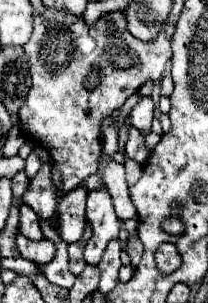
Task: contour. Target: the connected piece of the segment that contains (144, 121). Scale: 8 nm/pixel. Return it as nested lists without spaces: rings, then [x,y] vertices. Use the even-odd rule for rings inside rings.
[[[142,97],[142,99],[138,101],[138,105],[132,109],[130,117],[132,117],[132,125],[134,125],[136,129],[140,129],[144,135],[150,133],[150,123],[152,123],[152,117],[154,117],[152,97]]]

